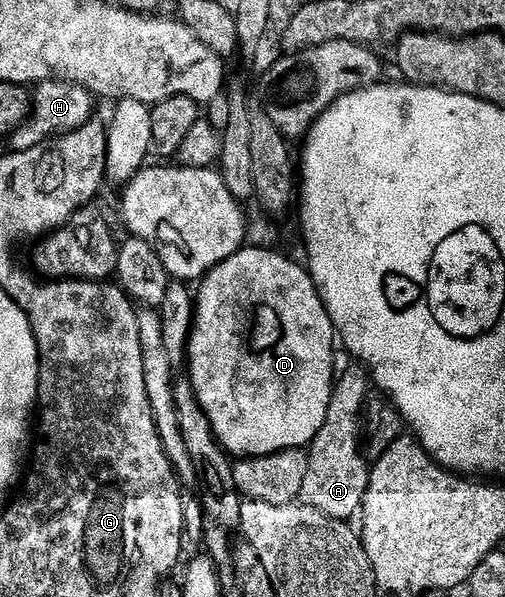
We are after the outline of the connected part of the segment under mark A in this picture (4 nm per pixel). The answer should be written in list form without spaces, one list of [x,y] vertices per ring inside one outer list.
[[[357,365],[336,378],[323,425],[307,447],[308,467],[298,502],[336,521],[352,520],[361,510],[369,486],[369,465],[360,448],[360,414],[369,395],[369,379]]]

